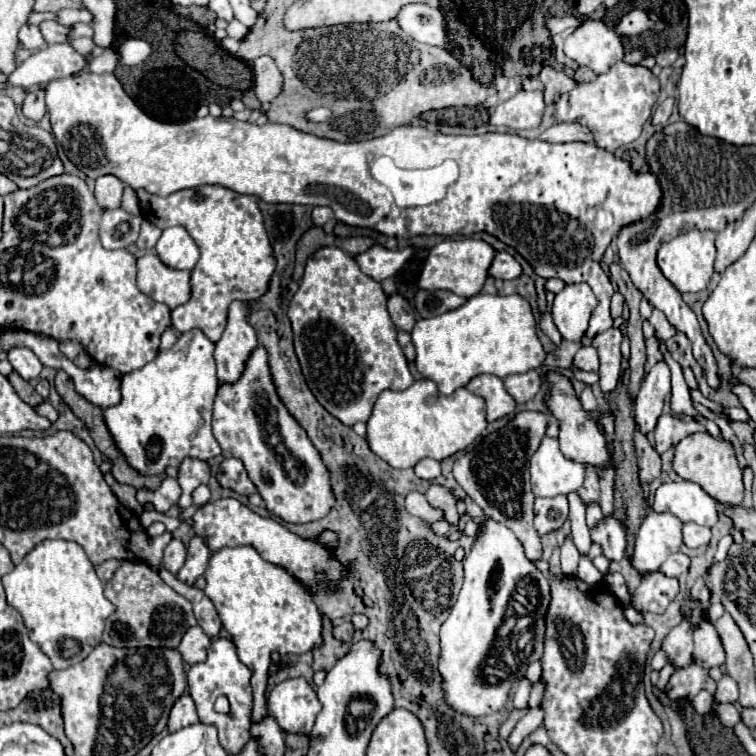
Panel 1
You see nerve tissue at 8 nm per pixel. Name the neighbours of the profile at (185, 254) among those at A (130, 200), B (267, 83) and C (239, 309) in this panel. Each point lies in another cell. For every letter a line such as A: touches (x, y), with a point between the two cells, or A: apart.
A: apart
B: apart
C: apart

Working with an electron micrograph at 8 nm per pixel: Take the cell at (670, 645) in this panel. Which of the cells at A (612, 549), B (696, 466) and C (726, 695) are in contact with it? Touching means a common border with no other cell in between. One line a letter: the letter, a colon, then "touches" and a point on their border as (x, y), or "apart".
A: apart
B: apart
C: apart

